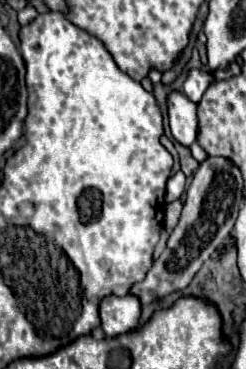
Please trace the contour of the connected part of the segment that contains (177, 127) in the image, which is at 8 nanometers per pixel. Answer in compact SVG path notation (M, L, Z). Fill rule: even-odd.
M181 92L169 96L169 126L175 140L183 146L191 146L197 138L197 104L187 100Z

